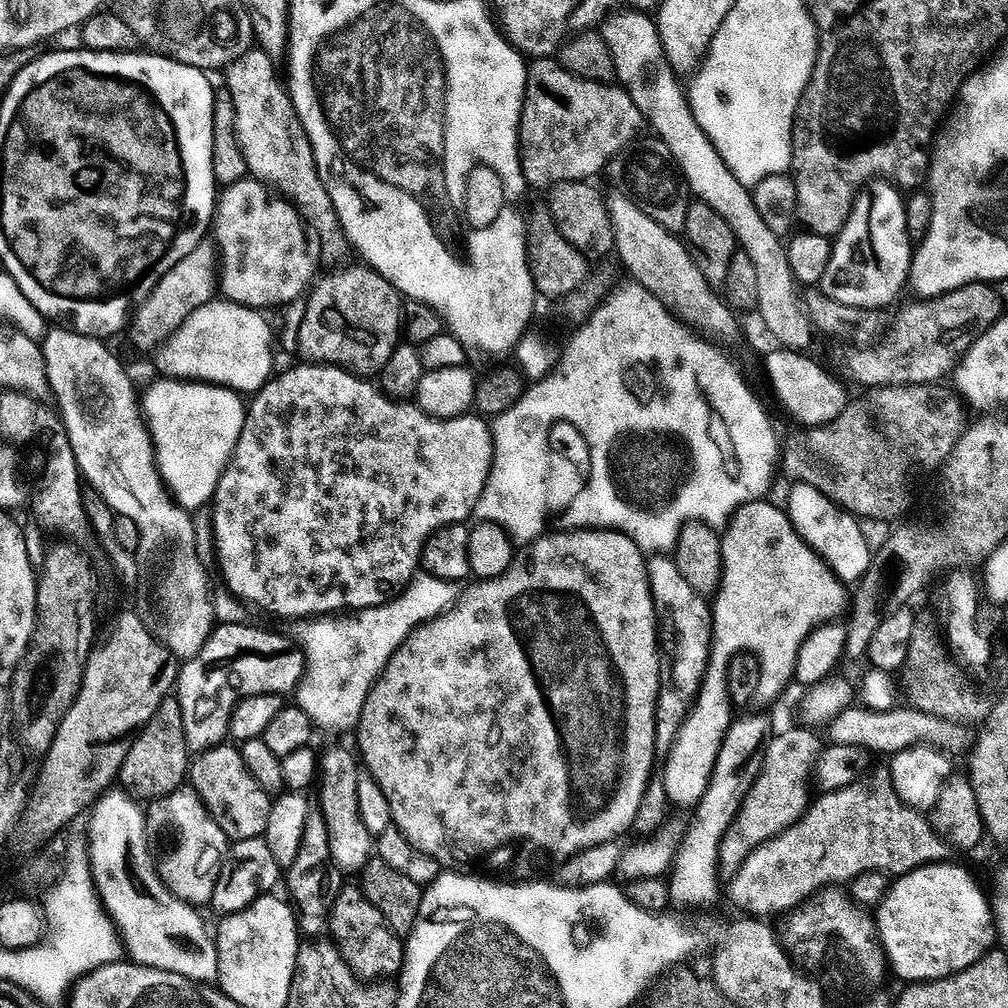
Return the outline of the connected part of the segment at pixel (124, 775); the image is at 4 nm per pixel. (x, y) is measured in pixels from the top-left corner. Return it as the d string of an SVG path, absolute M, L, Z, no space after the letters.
M169 698L165 700L164 704L156 712L156 717L137 735L136 740L132 744L130 754L122 766L118 780L133 797L141 798L140 796L145 796L148 800L163 801L171 792L176 792L179 788L185 787L189 776L190 749L188 746L188 735L184 730L184 711L180 708L179 699Z

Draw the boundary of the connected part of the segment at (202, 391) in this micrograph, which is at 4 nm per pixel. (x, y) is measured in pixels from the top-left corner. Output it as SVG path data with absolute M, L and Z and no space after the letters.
M160 378L157 384L148 388L148 393L142 396L142 416L148 426L148 433L152 435L152 446L156 454L156 464L160 468L160 477L163 480L170 478L174 484L172 474L172 450L188 450L192 452L190 458L182 452L180 458L182 466L204 466L204 470L224 470L232 461L238 438L244 429L246 419L245 401L233 389L217 386L207 382L185 382L179 378Z

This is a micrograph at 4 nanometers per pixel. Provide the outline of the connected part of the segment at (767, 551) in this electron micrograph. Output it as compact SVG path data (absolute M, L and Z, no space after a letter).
M778 506L780 522L734 522L732 519L727 521L725 531L722 536L724 546L724 574L720 577L718 591L715 593L714 611L712 614L712 656L737 656L741 654L751 654L756 660L772 660L772 648L780 652L780 648L792 648L792 660L798 662L798 654L806 642L808 635L822 624L829 623L844 607L847 609L850 604L850 592L848 596L845 582L835 575L831 568L825 563L823 557L819 555L810 545L797 534L792 520L783 507Z

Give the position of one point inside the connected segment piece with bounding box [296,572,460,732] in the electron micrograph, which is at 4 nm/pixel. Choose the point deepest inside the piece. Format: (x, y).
(347, 658)

